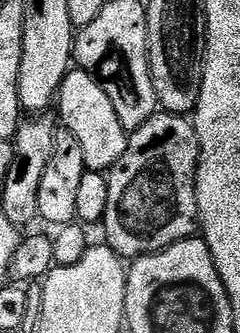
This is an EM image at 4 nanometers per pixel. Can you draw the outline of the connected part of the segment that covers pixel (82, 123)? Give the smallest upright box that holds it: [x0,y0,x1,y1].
[59,68,130,173]

